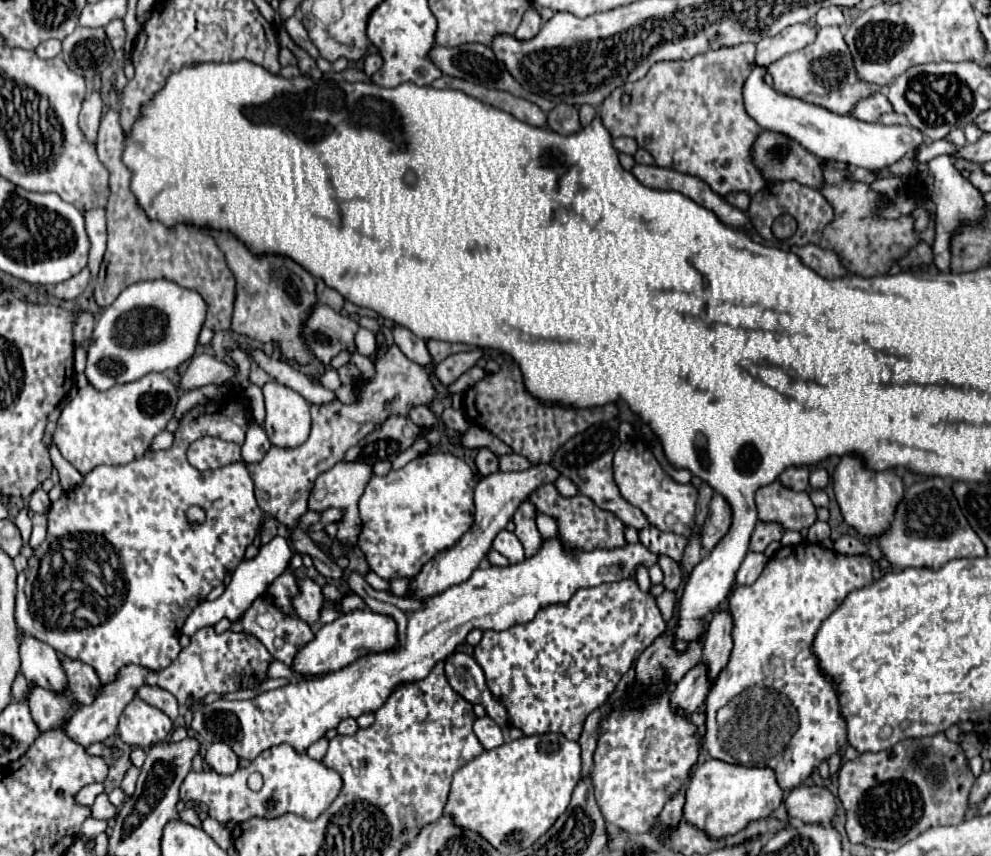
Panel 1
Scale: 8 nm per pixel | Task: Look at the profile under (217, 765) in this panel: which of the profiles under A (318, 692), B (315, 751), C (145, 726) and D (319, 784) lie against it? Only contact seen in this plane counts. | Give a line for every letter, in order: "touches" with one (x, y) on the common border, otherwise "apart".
A: touches (228, 746)
B: apart
C: apart
D: touches (224, 774)

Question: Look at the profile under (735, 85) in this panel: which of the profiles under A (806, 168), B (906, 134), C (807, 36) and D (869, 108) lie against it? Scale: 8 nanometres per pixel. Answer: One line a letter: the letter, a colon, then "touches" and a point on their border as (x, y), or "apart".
A: touches (754, 161)
B: touches (744, 103)
C: touches (755, 54)
D: apart

